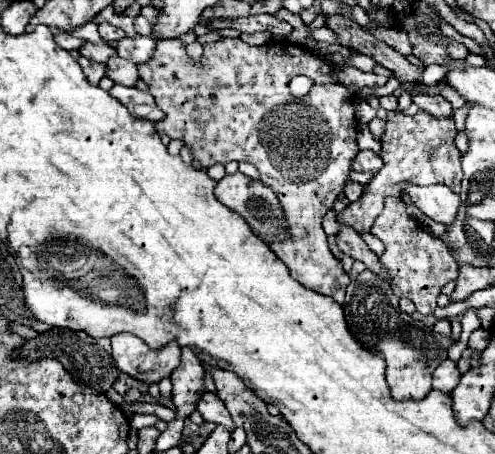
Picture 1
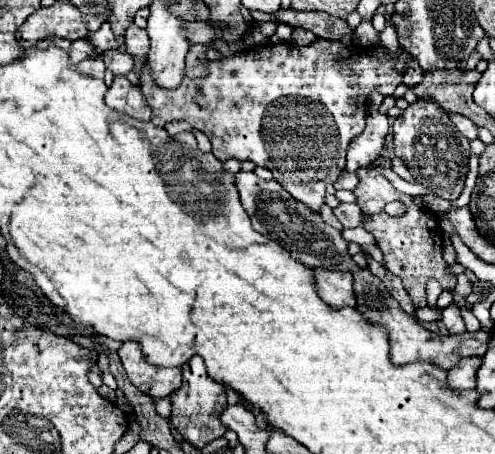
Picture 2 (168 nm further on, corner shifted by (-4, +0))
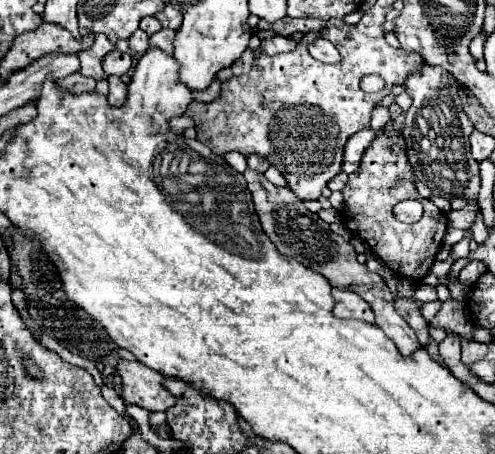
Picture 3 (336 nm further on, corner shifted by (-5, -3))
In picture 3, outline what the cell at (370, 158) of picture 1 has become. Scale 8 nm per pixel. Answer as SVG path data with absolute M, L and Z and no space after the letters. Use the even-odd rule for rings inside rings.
M363 129L355 135L351 135L351 139L345 145L345 153L343 153L343 171L345 173L357 171L359 161L363 157L363 151L371 143L371 139L375 139L375 131L371 131L371 129Z

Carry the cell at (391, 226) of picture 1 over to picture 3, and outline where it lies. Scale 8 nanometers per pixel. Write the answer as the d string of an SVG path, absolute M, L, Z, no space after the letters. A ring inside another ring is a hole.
M391 125L389 129L381 129L375 135L375 141L367 147L367 153L361 157L359 173L349 175L349 183L343 187L345 205L341 209L341 221L345 227L365 243L369 243L371 251L383 259L387 267L397 271L403 277L411 277L421 281L423 275L435 261L439 245L447 233L447 215L443 215L429 199L423 199L415 187L415 173L407 157L405 139L401 129ZM403 199L419 199L423 201L425 213L421 221L407 225L399 223L393 215L393 207Z

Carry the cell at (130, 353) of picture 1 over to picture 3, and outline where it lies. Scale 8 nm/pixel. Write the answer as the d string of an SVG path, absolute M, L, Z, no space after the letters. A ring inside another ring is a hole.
M119 361L117 373L121 377L121 397L125 405L137 405L147 411L167 411L177 399L161 385L161 373L145 367L139 361Z

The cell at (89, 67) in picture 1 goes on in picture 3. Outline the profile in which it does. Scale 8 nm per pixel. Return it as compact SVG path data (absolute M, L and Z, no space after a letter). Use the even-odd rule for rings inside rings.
M73 73L67 79L61 79L59 81L59 87L65 87L65 91L71 91L75 95L89 93L89 91L95 91L95 79L83 77L81 73Z

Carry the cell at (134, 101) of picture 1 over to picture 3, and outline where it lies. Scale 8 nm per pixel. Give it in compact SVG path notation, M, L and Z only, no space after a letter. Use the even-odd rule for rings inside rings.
M109 75L107 77L107 83L109 83L109 95L107 95L107 101L113 105L113 107L121 107L127 99L127 85L115 77L115 75Z

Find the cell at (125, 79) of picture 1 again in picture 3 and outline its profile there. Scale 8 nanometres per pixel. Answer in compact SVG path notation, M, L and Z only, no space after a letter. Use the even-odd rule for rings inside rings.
M113 49L111 53L107 53L103 57L103 71L105 75L125 75L129 69L131 69L133 61L131 61L131 55L129 53L121 53L117 49Z

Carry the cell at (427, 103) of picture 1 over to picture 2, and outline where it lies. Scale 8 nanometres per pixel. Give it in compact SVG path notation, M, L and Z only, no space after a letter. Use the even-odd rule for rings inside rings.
M450 112L448 114L450 116L450 120L452 120L452 124L466 136L466 138L478 138L478 132L476 132L476 126L472 124L472 120L468 120L466 116L462 116L462 114L454 114L454 112Z

